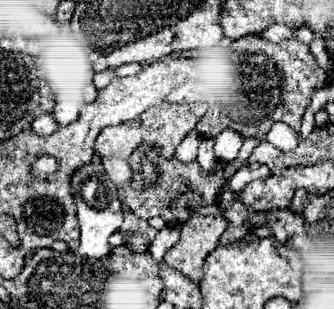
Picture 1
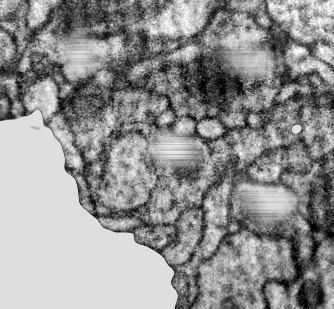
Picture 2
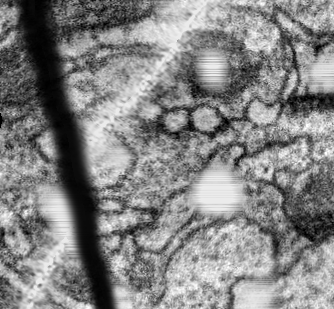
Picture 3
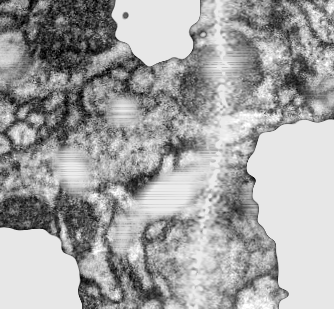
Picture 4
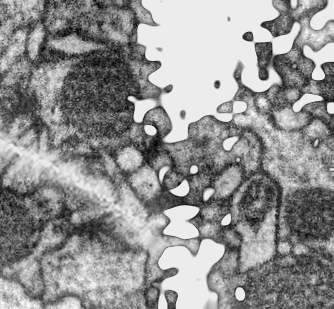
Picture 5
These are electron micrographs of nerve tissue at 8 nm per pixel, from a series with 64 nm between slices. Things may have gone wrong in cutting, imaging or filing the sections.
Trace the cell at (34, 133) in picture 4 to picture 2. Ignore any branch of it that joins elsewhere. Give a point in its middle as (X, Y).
(42, 99)

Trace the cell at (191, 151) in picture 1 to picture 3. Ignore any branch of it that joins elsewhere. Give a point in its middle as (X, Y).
(153, 111)

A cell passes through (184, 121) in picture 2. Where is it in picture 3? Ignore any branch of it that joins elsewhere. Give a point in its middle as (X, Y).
(177, 122)

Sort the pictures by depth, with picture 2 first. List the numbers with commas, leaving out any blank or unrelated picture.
2, 3, 1, 5, 4

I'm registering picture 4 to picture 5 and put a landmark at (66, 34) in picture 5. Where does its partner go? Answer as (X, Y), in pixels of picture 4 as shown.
(245, 2)

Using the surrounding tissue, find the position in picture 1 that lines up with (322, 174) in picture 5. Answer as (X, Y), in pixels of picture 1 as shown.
(33, 174)

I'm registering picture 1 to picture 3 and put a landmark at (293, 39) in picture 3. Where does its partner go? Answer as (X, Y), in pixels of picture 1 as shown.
(321, 61)

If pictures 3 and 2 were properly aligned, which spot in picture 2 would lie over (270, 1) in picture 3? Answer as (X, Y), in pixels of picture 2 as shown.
(258, 3)

